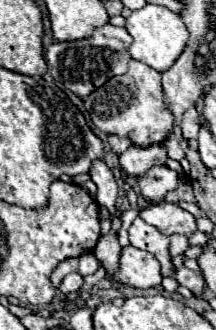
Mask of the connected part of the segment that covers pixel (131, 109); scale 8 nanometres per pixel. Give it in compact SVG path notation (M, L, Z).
M131 59L129 69L123 75L111 77L105 85L93 91L85 99L85 109L91 115L91 121L105 133L129 137L135 145L153 145L167 139L173 129L173 115L165 109L161 73L149 65Z

